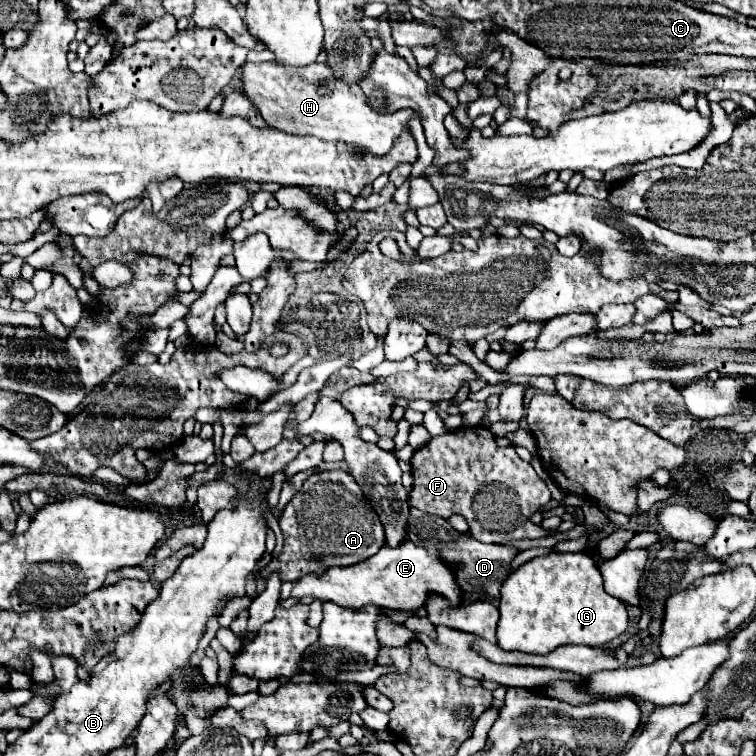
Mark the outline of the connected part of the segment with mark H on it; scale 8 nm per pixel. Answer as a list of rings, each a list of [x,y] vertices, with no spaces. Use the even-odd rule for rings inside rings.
[[[248,62],[242,68],[242,90],[258,106],[260,116],[268,126],[286,130],[288,134],[308,134],[320,140],[338,140],[372,152],[386,154],[400,132],[408,126],[412,110],[398,110],[392,114],[378,114],[368,106],[368,100],[356,82],[346,84],[326,64],[312,66],[276,66],[276,62]]]

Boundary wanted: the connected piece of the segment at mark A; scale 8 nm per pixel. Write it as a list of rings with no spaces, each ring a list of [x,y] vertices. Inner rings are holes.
[[[344,470],[312,474],[288,502],[278,522],[284,534],[284,548],[262,568],[264,580],[272,572],[278,572],[282,582],[292,582],[306,574],[320,576],[332,566],[354,566],[374,556],[386,544],[378,514],[368,508],[360,486]]]

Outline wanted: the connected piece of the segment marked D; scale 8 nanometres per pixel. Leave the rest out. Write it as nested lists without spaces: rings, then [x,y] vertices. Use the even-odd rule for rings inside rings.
[[[410,506],[410,520],[408,520],[408,528],[406,528],[406,538],[410,542],[414,542],[414,544],[424,546],[430,554],[442,556],[450,566],[454,566],[456,572],[458,572],[460,586],[462,586],[464,592],[484,590],[486,596],[490,596],[490,598],[498,598],[500,584],[506,580],[510,562],[518,554],[518,550],[516,548],[510,548],[510,546],[482,544],[482,542],[478,542],[474,538],[466,538],[460,532],[456,532],[448,524],[448,520],[444,520],[440,516],[424,514],[424,512],[416,510],[414,506]]]

